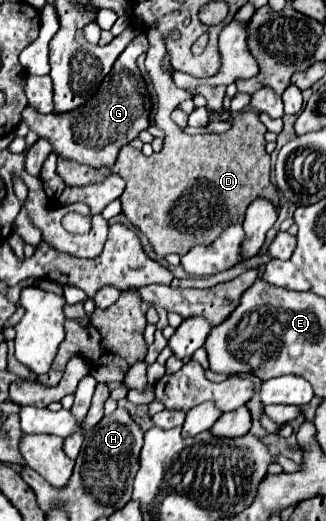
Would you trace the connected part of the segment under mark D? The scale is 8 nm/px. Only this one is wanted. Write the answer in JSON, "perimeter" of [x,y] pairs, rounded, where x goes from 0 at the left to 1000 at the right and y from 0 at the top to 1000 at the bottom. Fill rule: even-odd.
{"perimeter":[[[463,54],[463,61],[451,61],[451,73],[457,100],[445,131],[457,134],[463,165],[482,184],[469,230],[479,244],[506,253],[506,276],[494,292],[445,299],[433,288],[390,276],[371,284],[340,322],[273,322],[230,311],[175,307],[175,334],[199,345],[206,357],[267,357],[316,349],[340,330],[365,334],[383,345],[383,365],[365,376],[377,411],[451,453],[475,488],[488,495],[506,495],[525,484],[567,488],[592,472],[635,472],[690,438],[702,438],[702,430],[745,430],[752,403],[788,376],[831,380],[831,388],[844,392],[856,392],[856,376],[825,345],[831,307],[807,269],[813,242],[794,230],[788,215],[752,211],[702,226],[696,234],[709,238],[709,246],[678,257],[567,257],[537,234],[525,234],[518,223],[543,196],[586,190],[589,184],[531,161],[525,138],[494,123],[506,115],[500,104],[512,104],[500,69],[475,54]],[[617,345],[635,345],[635,376],[561,376]]]}

